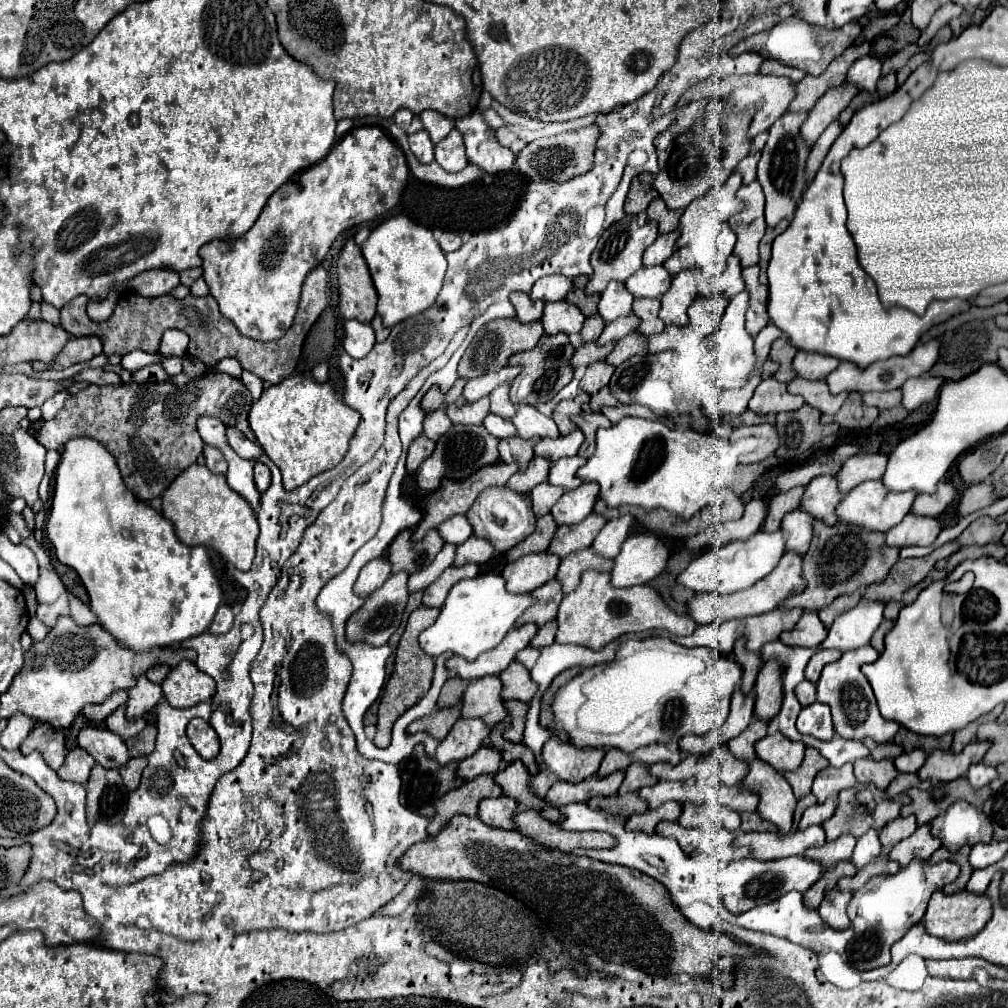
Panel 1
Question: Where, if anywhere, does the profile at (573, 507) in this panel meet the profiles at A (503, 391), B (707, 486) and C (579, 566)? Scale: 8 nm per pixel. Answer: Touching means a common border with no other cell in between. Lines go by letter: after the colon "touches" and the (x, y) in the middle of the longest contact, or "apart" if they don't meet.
A: apart
B: touches (597, 484)
C: apart

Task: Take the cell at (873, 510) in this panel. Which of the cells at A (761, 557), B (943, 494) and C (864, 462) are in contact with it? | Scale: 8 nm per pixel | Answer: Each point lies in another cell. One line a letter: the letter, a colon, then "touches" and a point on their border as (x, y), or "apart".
A: apart
B: touches (913, 502)
C: touches (863, 482)

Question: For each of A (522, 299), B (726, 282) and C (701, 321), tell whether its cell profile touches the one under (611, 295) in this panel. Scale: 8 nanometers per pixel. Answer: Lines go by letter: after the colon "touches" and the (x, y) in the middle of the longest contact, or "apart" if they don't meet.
A: apart
B: apart
C: apart

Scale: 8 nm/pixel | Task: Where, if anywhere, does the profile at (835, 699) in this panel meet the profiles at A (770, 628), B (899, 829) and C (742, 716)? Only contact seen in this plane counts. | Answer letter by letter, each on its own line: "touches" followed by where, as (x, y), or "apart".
A: apart
B: apart
C: apart

